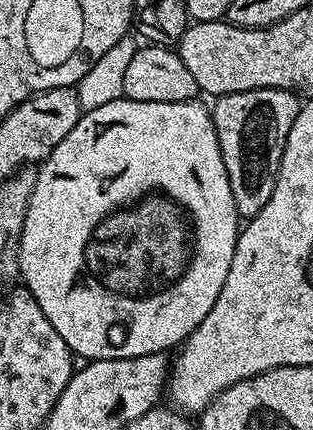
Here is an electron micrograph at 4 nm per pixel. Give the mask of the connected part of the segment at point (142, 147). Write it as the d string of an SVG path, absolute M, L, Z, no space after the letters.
M118 98L102 108L86 111L73 132L69 132L48 158L43 159L38 172L37 184L33 196L29 196L29 208L25 212L25 228L21 228L19 277L33 300L37 300L41 312L45 312L49 324L61 332L61 340L65 340L72 355L79 357L80 354L83 360L136 358L171 352L182 346L201 320L209 316L209 308L217 304L217 296L221 296L221 288L225 288L225 276L229 276L229 264L233 264L233 252L241 229L210 109L206 105L203 107L199 100L138 102L132 98Z

